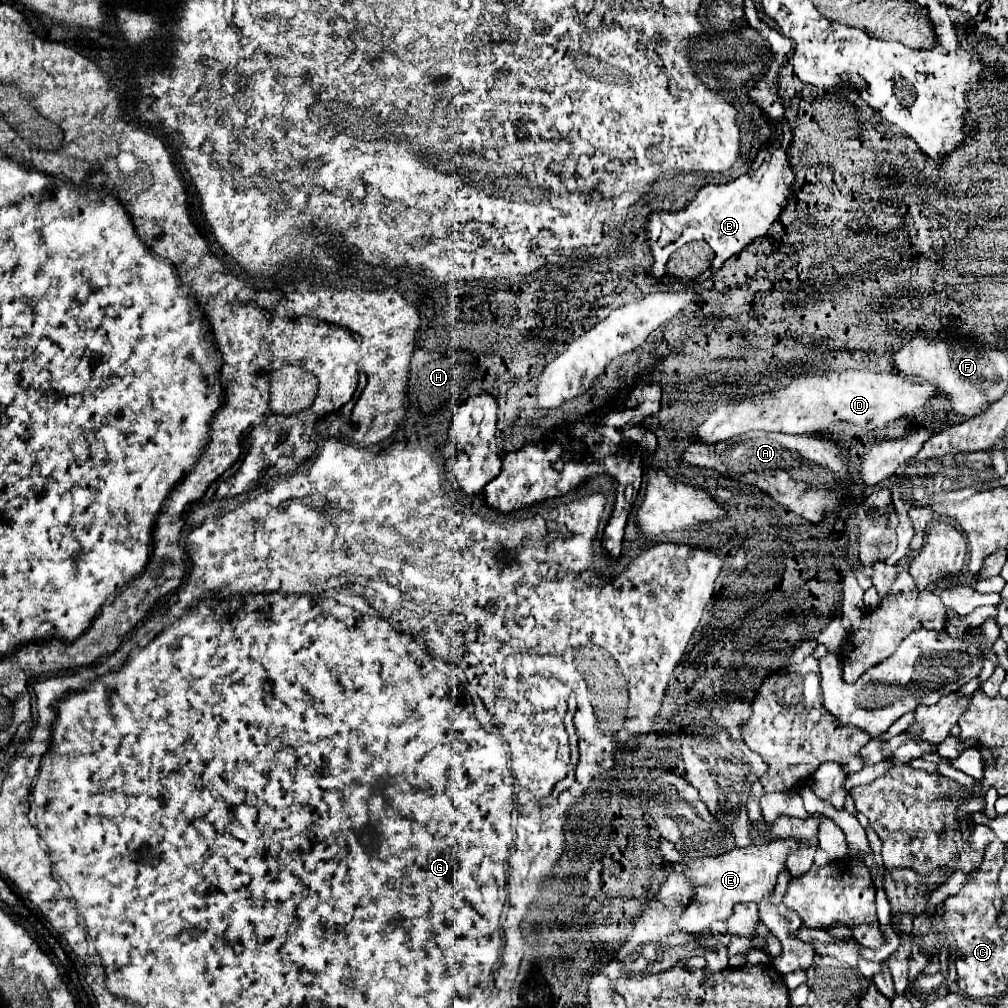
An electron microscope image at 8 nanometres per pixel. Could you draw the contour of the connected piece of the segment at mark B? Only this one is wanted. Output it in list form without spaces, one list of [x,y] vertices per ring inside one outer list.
[[[771,115],[765,117],[769,119],[769,123],[773,123],[771,135],[775,137],[771,137],[759,149],[749,173],[725,185],[703,185],[697,191],[697,195],[685,205],[685,209],[679,211],[653,209],[647,215],[645,237],[653,253],[651,269],[647,271],[649,279],[659,281],[659,277],[665,273],[669,253],[683,247],[689,241],[707,241],[711,245],[711,249],[715,251],[713,261],[717,271],[729,257],[739,253],[747,243],[751,243],[759,235],[765,235],[771,223],[779,217],[793,189],[793,173],[787,163],[787,145],[791,143],[791,131],[783,121],[773,119]]]

